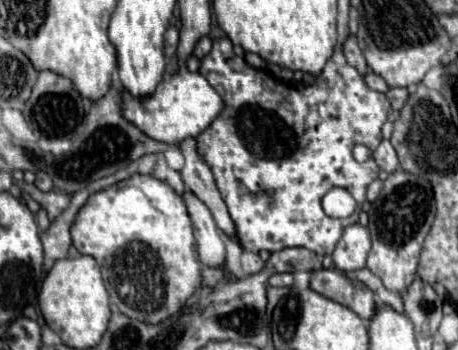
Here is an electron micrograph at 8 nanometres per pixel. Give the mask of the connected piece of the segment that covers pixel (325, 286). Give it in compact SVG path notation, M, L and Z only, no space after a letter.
M327 268L313 270L309 286L321 296L351 308L361 318L369 318L373 314L375 304L373 292L359 280L347 278L341 270L327 270Z

